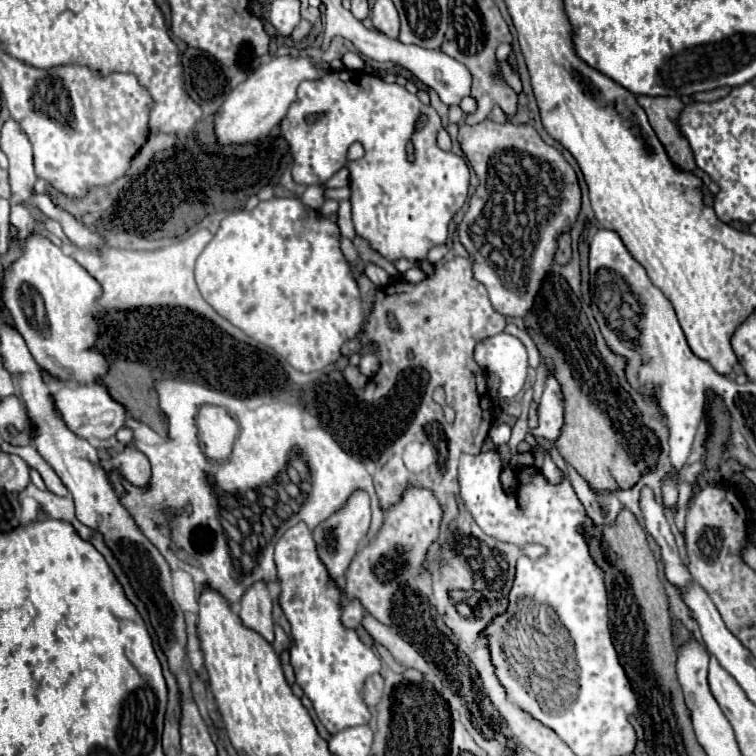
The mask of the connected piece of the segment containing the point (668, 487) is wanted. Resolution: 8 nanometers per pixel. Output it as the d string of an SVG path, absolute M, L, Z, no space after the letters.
M675 478L667 480L663 484L663 498L665 498L665 504L675 512L675 502L677 502L677 486L675 486Z

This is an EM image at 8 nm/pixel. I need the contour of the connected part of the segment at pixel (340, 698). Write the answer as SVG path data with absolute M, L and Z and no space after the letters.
M301 522L289 528L275 546L275 564L281 584L281 608L291 622L295 646L291 648L291 666L297 684L311 700L323 726L337 734L351 726L367 724L371 714L361 698L363 680L381 670L379 656L367 648L355 630L345 630L339 616L341 594L335 590L325 566L321 564L311 530Z

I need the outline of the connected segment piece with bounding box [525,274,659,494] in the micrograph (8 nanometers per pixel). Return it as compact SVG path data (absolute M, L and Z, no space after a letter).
M551 274L545 280L545 286L537 296L531 314L525 318L525 326L529 336L537 344L541 356L545 358L547 366L555 366L555 376L565 394L565 426L557 440L557 450L563 460L567 460L567 464L571 464L595 492L613 494L615 490L633 488L645 474L645 470L651 468L651 464L657 464L659 454L655 448L659 448L659 442L657 436L643 424L641 412L637 410L631 394L621 388L615 372L603 362L595 346L595 336L589 326L589 320L581 310L581 302L573 294L565 278L561 278L559 274Z

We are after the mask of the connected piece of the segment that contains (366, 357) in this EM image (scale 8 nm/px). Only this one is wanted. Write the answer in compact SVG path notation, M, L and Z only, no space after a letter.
M363 354L363 356L361 356L359 370L361 370L367 378L371 378L371 376L377 372L377 368L379 368L379 360L377 360L373 354Z

